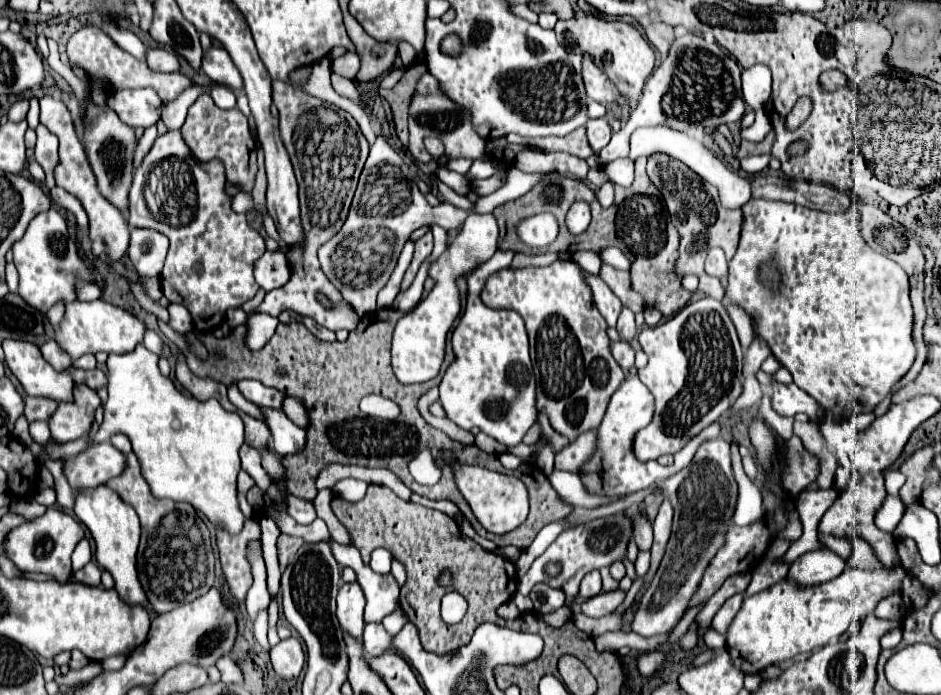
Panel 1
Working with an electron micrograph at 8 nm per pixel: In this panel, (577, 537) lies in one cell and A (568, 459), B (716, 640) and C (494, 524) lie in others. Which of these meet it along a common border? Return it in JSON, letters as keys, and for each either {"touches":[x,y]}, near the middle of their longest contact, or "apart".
{"A":"apart","B":"apart","C":"apart"}

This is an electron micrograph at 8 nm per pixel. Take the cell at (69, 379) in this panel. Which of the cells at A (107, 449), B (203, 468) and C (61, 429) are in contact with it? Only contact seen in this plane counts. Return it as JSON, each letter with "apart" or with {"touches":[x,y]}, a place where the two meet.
{"A":"apart","B":{"touches":[106,377]},"C":{"touches":[74,389]}}

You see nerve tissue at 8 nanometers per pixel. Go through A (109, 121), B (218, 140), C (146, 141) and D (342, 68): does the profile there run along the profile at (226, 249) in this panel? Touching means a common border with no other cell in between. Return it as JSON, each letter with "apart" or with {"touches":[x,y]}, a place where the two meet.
{"A":{"touches":[128,192]},"B":{"touches":[201,161]},"C":{"touches":[146,154]},"D":"apart"}

